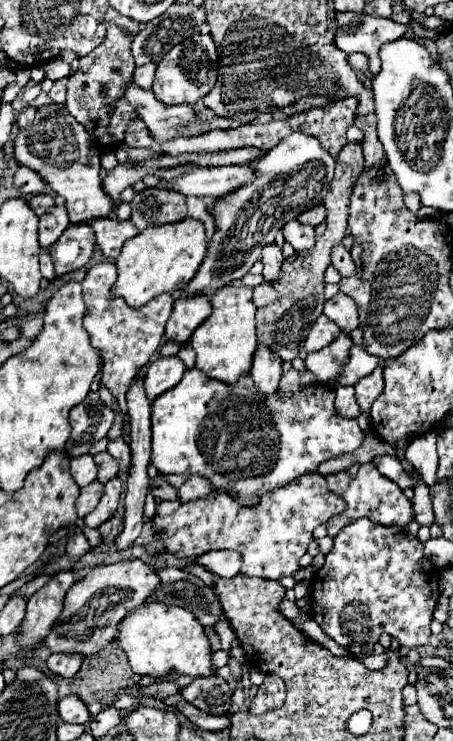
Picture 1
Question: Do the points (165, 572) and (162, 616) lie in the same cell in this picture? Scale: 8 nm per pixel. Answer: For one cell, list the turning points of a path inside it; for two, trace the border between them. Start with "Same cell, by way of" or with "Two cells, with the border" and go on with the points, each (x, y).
Two cells, with the border (145, 602), (160, 602), (167, 604), (167, 606), (182, 606), (184, 609), (191, 611), (205, 628)

